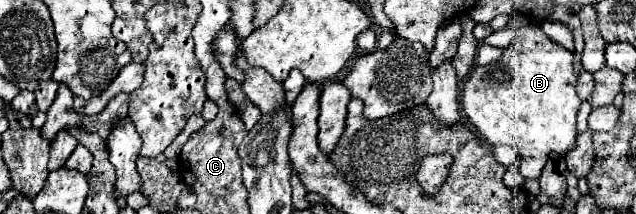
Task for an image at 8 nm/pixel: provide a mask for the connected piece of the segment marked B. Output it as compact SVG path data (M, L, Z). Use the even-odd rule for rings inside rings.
M524 26L498 62L472 68L460 86L470 122L490 144L508 144L520 152L524 178L538 178L552 152L564 154L576 138L580 98L574 90L574 54L550 40L538 26Z

